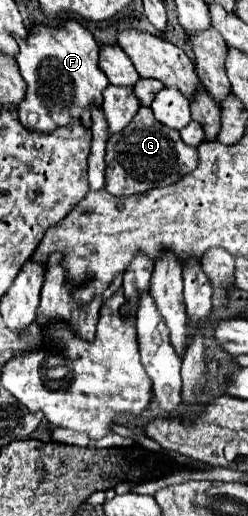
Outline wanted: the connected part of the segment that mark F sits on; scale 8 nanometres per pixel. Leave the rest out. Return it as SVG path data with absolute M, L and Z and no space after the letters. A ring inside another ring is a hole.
M66 20L58 28L32 28L28 40L20 40L18 44L20 52L16 62L28 84L26 98L18 106L18 116L26 130L50 134L72 120L80 120L84 110L102 108L102 90L108 86L108 78L98 66L100 46L90 30L76 20ZM42 74L48 76L42 80Z

